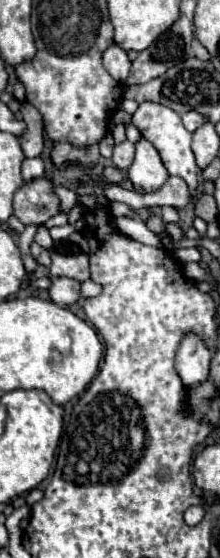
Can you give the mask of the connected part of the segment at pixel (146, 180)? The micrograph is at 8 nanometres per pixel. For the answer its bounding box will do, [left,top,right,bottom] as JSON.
[127,137,169,193]

